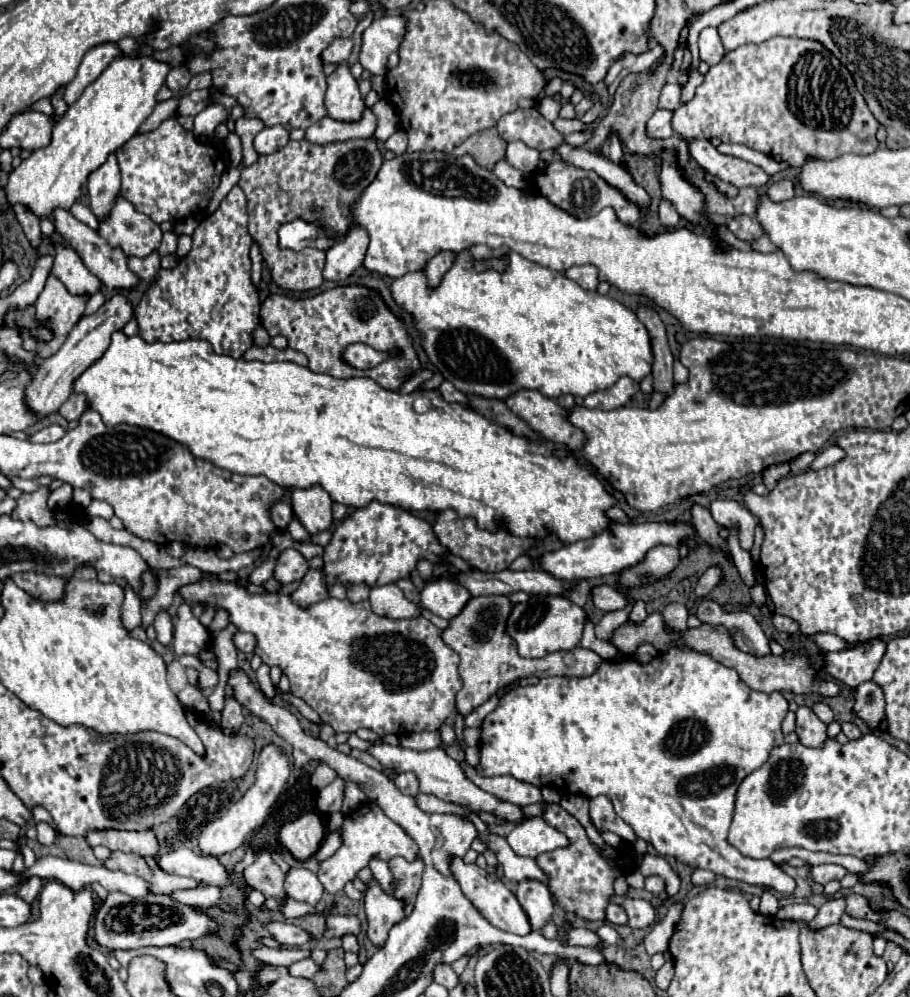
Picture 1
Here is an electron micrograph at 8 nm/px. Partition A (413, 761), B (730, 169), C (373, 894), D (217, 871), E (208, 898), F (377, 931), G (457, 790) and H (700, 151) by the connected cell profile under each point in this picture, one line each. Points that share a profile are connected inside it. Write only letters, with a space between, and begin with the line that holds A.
A G
B H
C F
D
E

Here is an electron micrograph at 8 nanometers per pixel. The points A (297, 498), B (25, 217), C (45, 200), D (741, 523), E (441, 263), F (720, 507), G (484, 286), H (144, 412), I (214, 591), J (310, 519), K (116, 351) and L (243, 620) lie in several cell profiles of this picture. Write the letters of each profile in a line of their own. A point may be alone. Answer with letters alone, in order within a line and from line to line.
A J
B
C
D F
E
G
H K
I L

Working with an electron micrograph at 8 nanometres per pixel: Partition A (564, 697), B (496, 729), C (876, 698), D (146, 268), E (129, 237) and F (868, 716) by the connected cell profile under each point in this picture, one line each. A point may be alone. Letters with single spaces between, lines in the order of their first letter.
A B
C F
D
E

